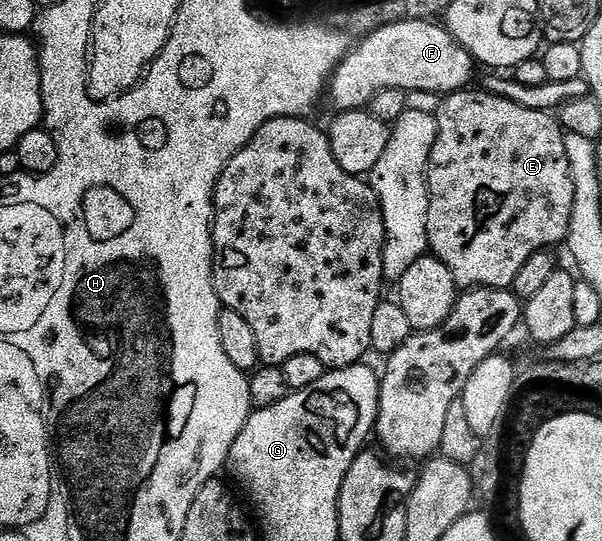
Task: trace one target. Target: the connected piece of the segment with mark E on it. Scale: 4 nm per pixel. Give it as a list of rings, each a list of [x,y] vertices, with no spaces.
[[[467,87],[460,93],[452,93],[441,98],[442,106],[436,109],[438,130],[436,143],[432,147],[430,168],[426,170],[426,182],[430,184],[430,202],[428,203],[428,239],[429,252],[440,258],[444,267],[452,271],[459,290],[472,289],[510,289],[520,272],[520,267],[532,259],[532,255],[553,250],[553,245],[561,246],[566,240],[572,223],[572,203],[574,202],[574,180],[568,163],[566,150],[566,133],[559,118],[544,111],[532,111],[528,107],[520,107],[520,103],[512,103],[508,99],[500,99],[496,95],[479,91],[473,93],[473,88]]]

